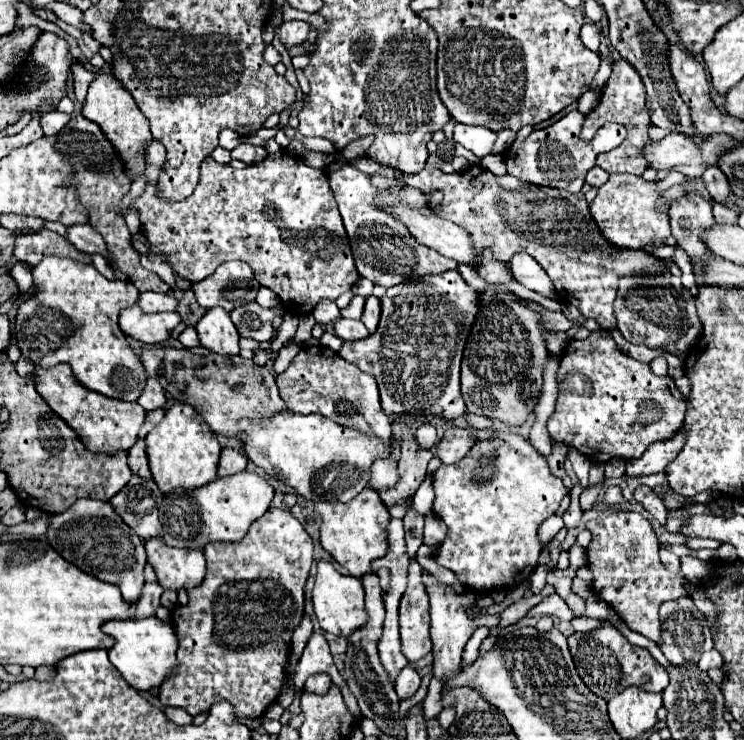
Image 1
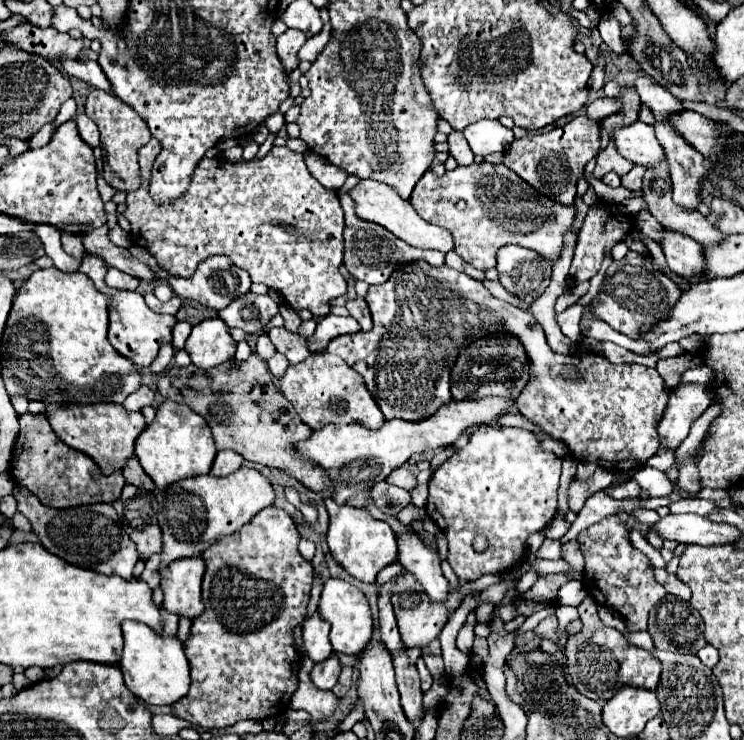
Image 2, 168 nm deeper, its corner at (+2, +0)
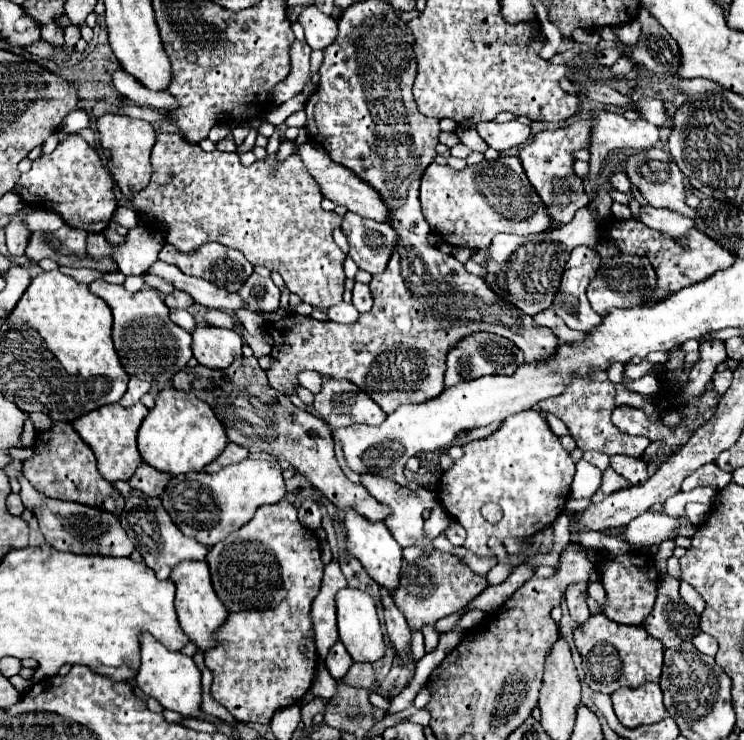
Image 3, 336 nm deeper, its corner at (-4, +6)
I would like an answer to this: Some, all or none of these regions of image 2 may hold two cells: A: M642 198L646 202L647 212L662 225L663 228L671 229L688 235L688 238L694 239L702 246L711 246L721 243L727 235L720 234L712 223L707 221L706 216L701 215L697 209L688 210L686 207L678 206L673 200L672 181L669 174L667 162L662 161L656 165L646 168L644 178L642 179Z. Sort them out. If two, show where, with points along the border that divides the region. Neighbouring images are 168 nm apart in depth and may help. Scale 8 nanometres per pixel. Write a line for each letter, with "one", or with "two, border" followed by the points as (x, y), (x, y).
A: one

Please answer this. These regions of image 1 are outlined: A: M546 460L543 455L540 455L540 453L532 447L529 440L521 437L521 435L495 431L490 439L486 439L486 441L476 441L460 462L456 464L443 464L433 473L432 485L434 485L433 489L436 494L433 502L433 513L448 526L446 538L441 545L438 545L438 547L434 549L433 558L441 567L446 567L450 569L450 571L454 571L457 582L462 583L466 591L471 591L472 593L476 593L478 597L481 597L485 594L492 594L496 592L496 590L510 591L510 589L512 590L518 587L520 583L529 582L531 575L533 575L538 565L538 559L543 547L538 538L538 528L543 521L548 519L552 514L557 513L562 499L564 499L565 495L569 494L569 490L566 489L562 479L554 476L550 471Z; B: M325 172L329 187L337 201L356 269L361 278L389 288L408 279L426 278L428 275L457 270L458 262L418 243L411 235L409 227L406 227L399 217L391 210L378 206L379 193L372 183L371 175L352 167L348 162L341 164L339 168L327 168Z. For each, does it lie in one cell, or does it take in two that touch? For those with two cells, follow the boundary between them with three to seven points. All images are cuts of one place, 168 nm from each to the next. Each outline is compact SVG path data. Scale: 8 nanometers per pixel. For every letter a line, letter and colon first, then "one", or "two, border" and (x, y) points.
A: one
B: one

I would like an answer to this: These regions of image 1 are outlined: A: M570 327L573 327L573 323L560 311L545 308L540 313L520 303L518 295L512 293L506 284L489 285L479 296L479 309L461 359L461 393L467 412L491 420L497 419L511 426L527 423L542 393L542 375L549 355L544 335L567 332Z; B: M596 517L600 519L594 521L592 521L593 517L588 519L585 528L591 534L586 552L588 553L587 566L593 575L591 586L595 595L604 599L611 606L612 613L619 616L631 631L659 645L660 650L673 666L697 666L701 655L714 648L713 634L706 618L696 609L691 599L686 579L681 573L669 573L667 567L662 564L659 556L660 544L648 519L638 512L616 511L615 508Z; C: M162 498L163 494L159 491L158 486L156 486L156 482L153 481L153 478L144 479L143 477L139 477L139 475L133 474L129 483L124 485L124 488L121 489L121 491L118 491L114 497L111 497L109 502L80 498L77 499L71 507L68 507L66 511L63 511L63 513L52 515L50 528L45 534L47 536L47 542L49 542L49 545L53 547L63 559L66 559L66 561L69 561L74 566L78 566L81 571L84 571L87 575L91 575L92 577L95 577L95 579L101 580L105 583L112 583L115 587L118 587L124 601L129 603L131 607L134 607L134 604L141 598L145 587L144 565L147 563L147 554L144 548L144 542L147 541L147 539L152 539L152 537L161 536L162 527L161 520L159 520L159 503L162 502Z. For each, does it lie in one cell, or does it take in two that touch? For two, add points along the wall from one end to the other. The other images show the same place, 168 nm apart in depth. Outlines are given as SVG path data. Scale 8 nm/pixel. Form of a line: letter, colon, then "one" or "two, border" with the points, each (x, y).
A: one
B: two, border (689, 595), (665, 601), (659, 607), (658, 615), (661, 629), (661, 642), (659, 646)
C: two, border (109, 502), (115, 512), (143, 542)

